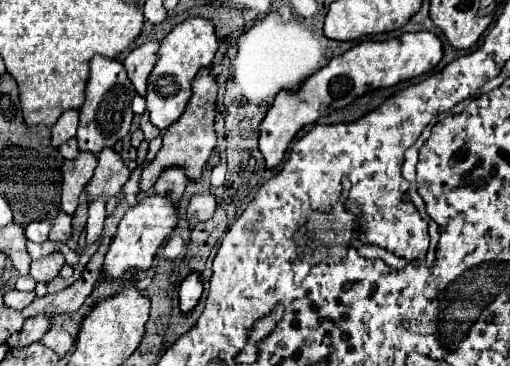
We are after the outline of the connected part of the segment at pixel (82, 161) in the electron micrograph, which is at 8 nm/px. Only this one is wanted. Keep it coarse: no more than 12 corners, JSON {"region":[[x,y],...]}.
{"region":[[83,151],[63,163],[61,209],[73,215],[97,157]]}

